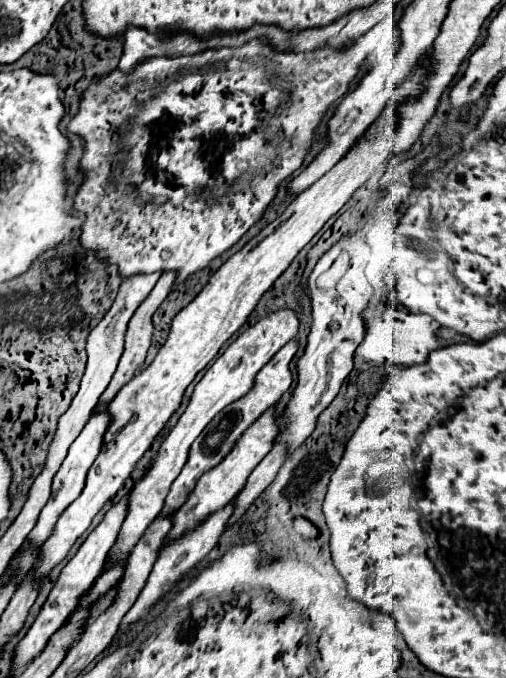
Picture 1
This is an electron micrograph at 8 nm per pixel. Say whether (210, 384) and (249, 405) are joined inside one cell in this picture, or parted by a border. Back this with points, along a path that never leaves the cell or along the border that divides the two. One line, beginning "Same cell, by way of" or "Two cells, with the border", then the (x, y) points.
Two cells, with the border (196, 439), (203, 432), (203, 429), (227, 405), (242, 399), (254, 388), (257, 375), (274, 357)

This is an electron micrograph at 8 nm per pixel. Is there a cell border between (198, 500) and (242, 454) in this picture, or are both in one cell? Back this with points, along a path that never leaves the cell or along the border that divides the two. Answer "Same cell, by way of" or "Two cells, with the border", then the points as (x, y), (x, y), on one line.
Same cell, by way of (207, 498), (232, 474)

